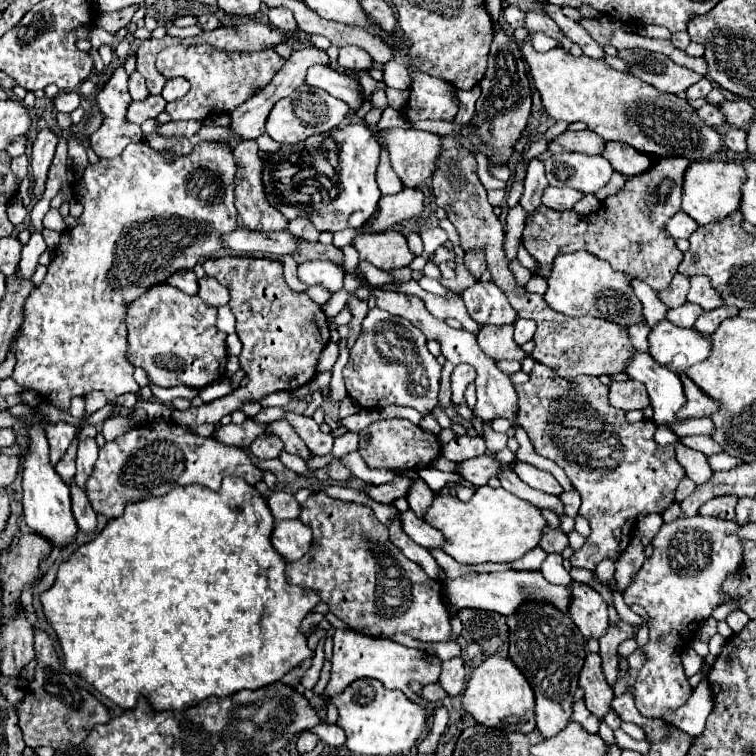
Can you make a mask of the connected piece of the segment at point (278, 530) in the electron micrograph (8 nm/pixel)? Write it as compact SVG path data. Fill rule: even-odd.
M283 520L275 524L271 540L287 562L295 562L311 550L311 528L299 520Z

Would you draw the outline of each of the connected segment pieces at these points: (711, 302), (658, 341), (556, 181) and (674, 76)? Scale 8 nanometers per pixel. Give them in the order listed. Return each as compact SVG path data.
M691 276L691 290L687 294L687 300L699 304L703 310L715 310L723 304L723 296L719 296L707 276Z
M661 320L649 334L649 354L673 372L699 364L711 356L711 338L693 328L679 328Z
M565 152L545 160L545 172L551 186L569 186L583 194L595 194L607 186L613 166L603 156Z
M643 48L619 50L619 58L627 62L629 72L633 76L669 94L683 94L689 86L693 86L703 78L701 74L675 64L669 56L643 50Z

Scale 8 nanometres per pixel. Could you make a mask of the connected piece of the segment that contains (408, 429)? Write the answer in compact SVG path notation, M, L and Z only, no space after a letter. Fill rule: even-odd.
M391 418L391 420L377 420L359 432L359 454L367 462L369 468L389 468L389 470L423 470L431 468L433 462L441 456L441 442L435 434L421 430L417 424Z

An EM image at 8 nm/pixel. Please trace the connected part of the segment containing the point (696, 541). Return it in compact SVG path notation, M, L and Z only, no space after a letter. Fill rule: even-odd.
M701 514L693 518L681 516L675 522L663 524L653 540L653 554L623 592L627 604L639 604L649 614L649 642L639 646L645 654L645 664L633 684L637 710L647 718L663 718L669 710L679 710L693 694L681 664L681 652L693 640L699 624L709 618L719 604L731 600L721 586L727 574L735 574L735 570L743 566L745 540L739 538L737 530L737 522L705 518Z

